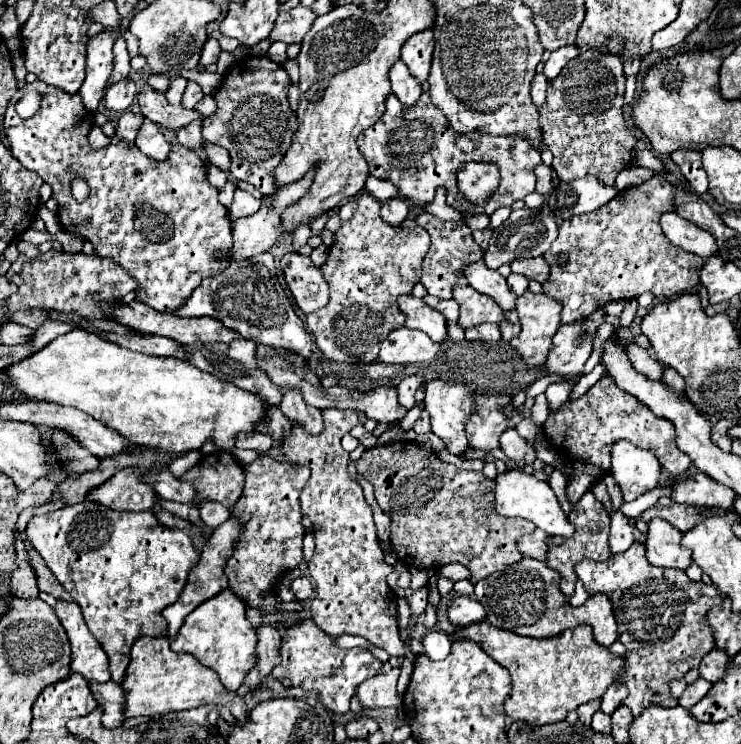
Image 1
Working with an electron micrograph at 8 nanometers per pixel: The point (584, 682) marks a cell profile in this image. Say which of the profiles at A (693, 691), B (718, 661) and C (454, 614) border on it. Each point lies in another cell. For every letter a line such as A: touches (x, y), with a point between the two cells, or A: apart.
A: apart
B: apart
C: touches (475, 622)

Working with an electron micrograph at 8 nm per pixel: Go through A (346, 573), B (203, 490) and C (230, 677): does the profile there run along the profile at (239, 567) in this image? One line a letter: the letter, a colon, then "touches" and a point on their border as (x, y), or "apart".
A: touches (305, 483)
B: touches (242, 488)
C: touches (238, 596)

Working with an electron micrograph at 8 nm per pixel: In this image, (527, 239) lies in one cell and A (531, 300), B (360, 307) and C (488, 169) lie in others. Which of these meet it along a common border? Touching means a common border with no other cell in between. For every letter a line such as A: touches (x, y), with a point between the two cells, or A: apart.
A: apart
B: apart
C: apart

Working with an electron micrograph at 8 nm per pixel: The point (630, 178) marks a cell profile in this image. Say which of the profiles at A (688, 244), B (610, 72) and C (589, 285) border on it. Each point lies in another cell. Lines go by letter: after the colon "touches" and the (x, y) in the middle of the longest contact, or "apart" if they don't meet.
A: apart
B: touches (619, 173)
C: touches (637, 185)

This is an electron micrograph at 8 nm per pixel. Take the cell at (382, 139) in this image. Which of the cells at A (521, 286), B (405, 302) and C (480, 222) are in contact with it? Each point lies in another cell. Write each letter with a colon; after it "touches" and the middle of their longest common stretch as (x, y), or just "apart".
A: apart
B: apart
C: touches (477, 214)

